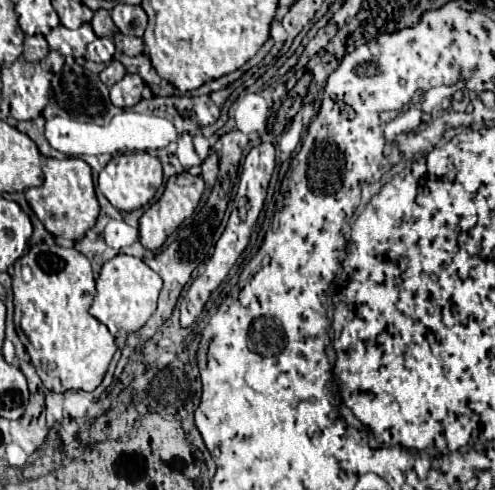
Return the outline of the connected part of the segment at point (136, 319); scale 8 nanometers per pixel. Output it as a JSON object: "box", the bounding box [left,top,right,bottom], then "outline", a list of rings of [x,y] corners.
{"box":[89,254,163,334],"outline":[[[117,254],[115,258],[107,260],[101,268],[101,274],[97,278],[97,296],[95,296],[89,312],[99,322],[103,322],[111,334],[117,334],[119,330],[135,332],[155,312],[161,284],[163,284],[161,276],[157,272],[153,272],[143,260],[139,260],[135,256]]]}

